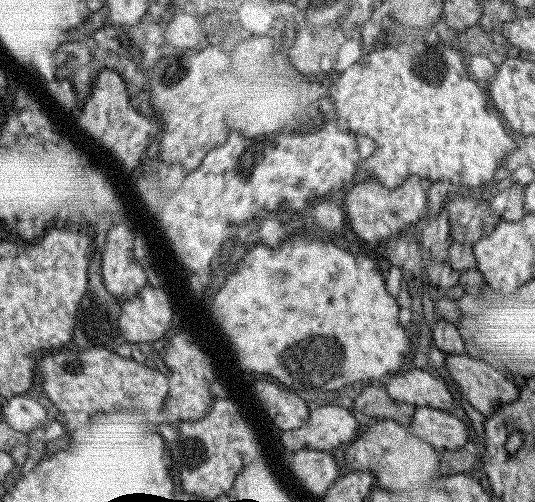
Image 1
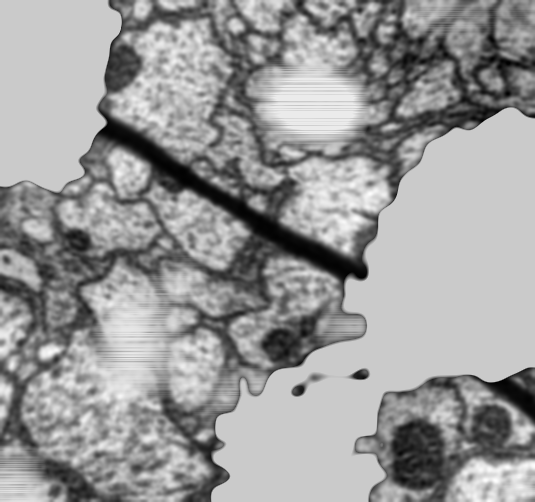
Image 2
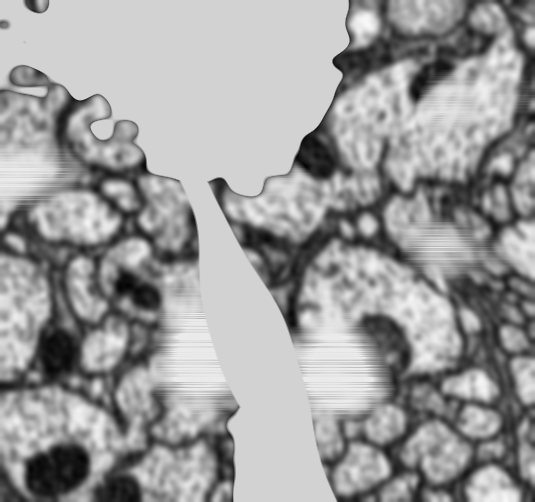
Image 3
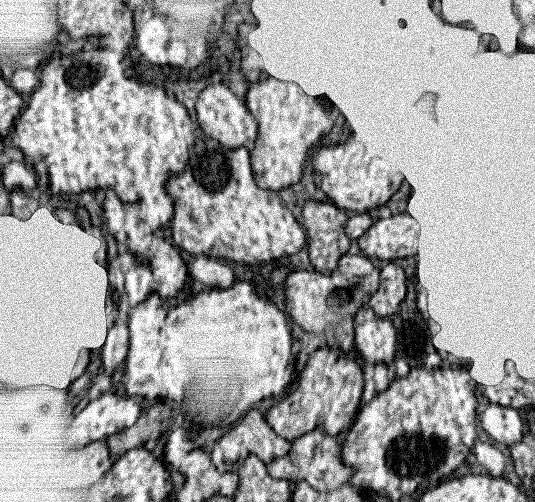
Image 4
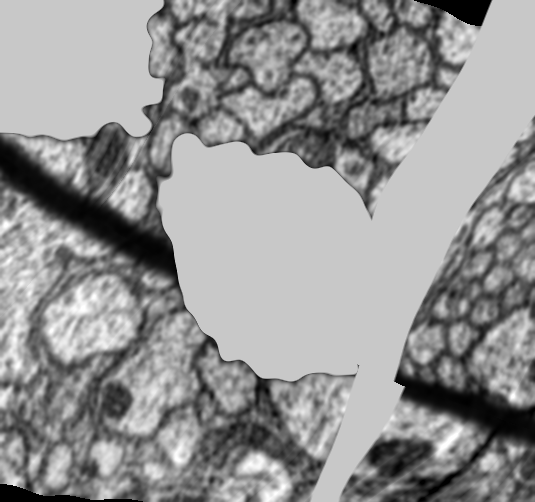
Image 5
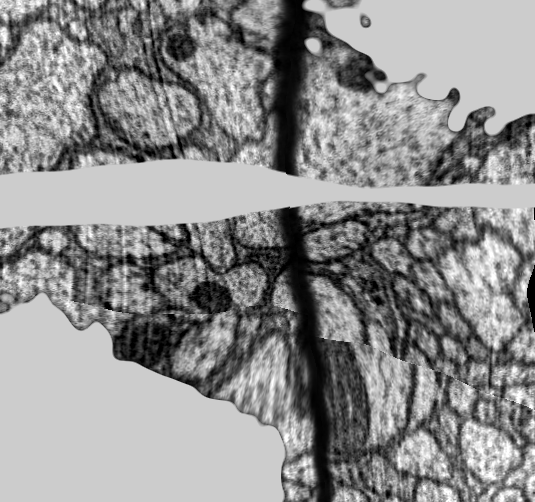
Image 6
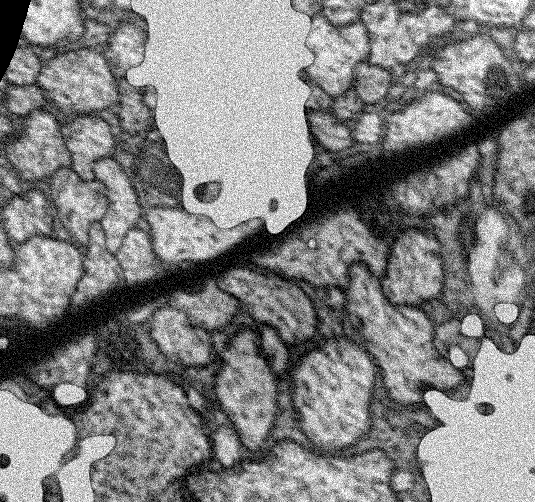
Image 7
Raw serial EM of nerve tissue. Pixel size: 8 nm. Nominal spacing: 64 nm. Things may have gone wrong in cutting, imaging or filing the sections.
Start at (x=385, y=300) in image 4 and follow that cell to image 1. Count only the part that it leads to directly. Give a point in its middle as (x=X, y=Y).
(x=122, y=276)

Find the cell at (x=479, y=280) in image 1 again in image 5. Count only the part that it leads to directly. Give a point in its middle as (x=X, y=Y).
(x=485, y=311)

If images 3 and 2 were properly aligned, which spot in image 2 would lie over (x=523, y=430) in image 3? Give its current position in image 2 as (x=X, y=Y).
(x=490, y=101)

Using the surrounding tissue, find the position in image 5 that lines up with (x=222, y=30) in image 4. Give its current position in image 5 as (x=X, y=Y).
(x=206, y=465)

